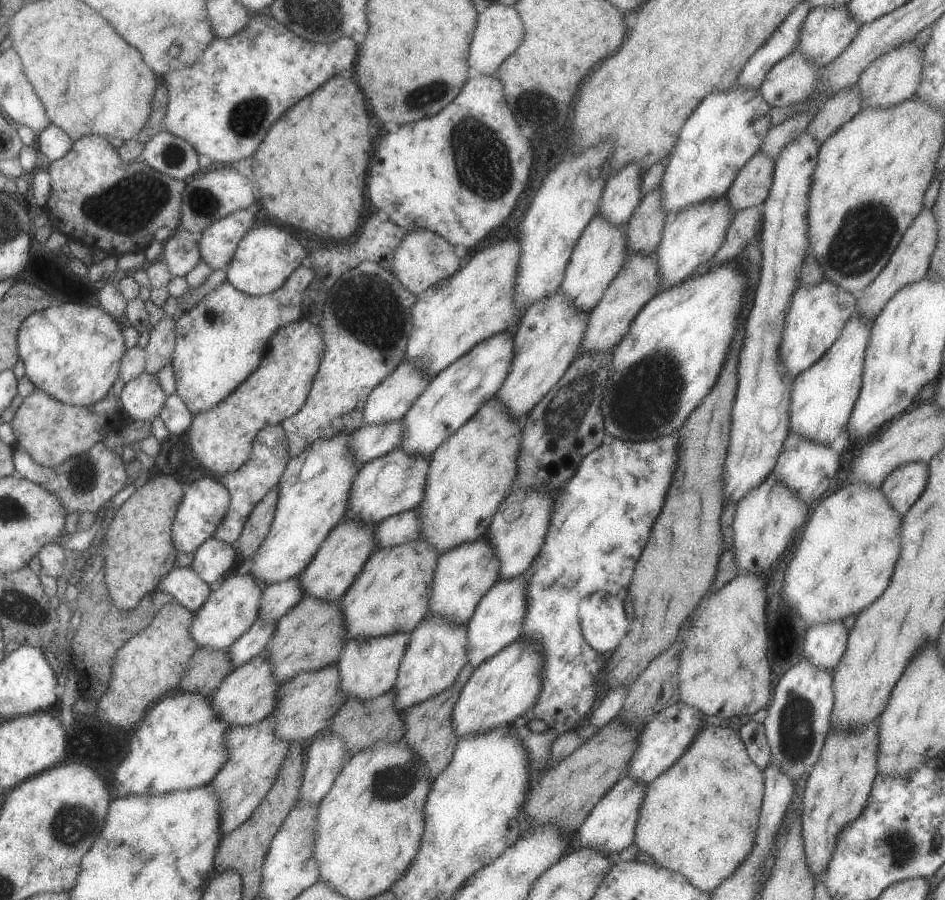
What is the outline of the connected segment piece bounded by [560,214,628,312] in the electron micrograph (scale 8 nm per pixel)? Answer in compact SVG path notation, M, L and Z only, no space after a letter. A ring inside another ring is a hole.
M598 214L592 218L592 222L578 240L570 263L566 268L564 281L561 285L562 294L584 312L591 312L602 300L606 288L614 280L616 274L622 269L627 259L626 232L622 226L610 226L605 217Z

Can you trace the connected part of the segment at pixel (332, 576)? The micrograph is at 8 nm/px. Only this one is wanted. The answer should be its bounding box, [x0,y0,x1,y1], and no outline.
[298,519,376,602]

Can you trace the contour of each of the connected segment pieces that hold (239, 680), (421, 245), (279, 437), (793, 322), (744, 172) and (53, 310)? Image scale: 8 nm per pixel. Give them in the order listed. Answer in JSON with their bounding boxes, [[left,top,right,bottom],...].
[[210,650,280,729],[390,230,460,297],[212,424,289,545],[780,280,857,379],[726,151,775,212],[18,302,127,407]]

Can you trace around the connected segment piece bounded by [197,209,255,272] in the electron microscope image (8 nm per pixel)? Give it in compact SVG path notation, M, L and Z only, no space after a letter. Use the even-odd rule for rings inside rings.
M241 209L208 226L198 237L200 258L213 272L226 269L242 236L253 229L255 216Z

